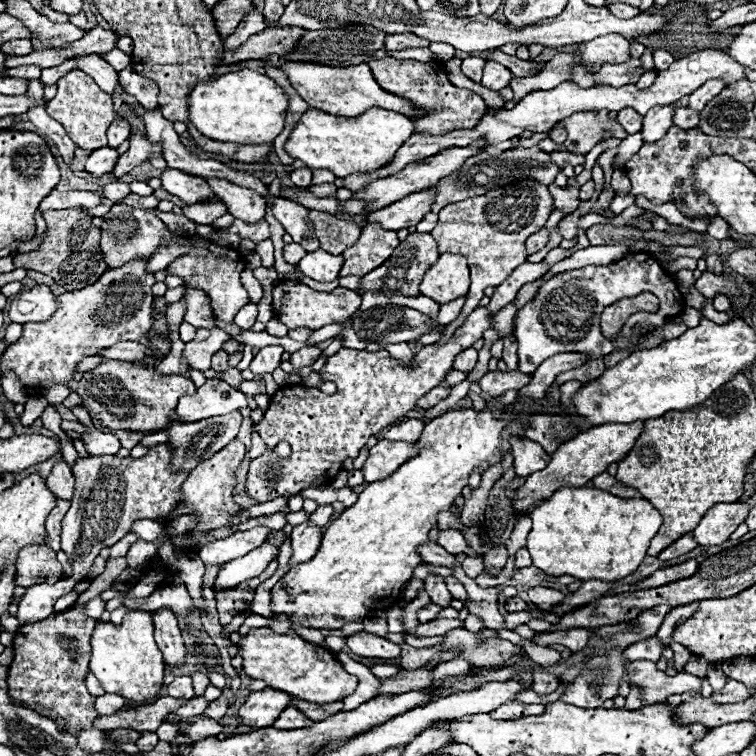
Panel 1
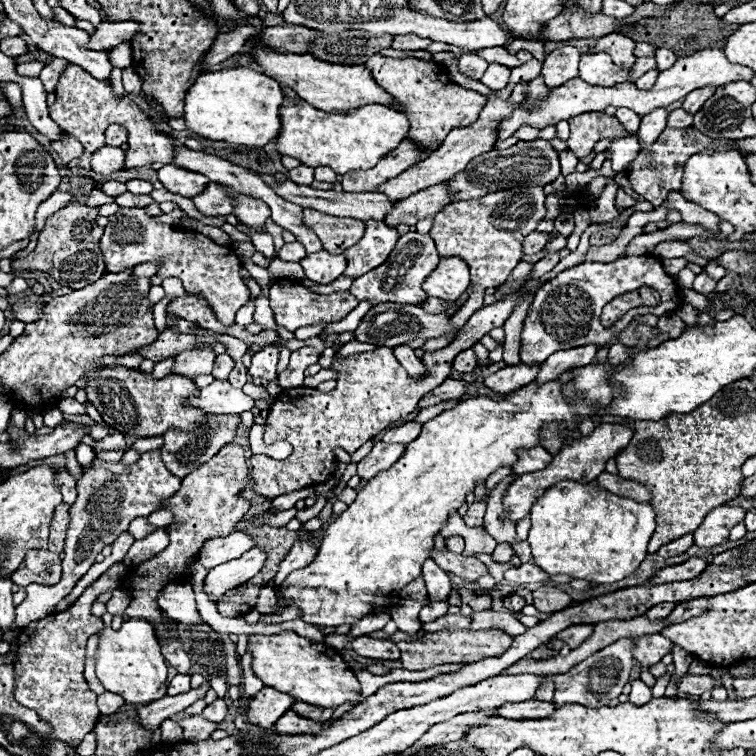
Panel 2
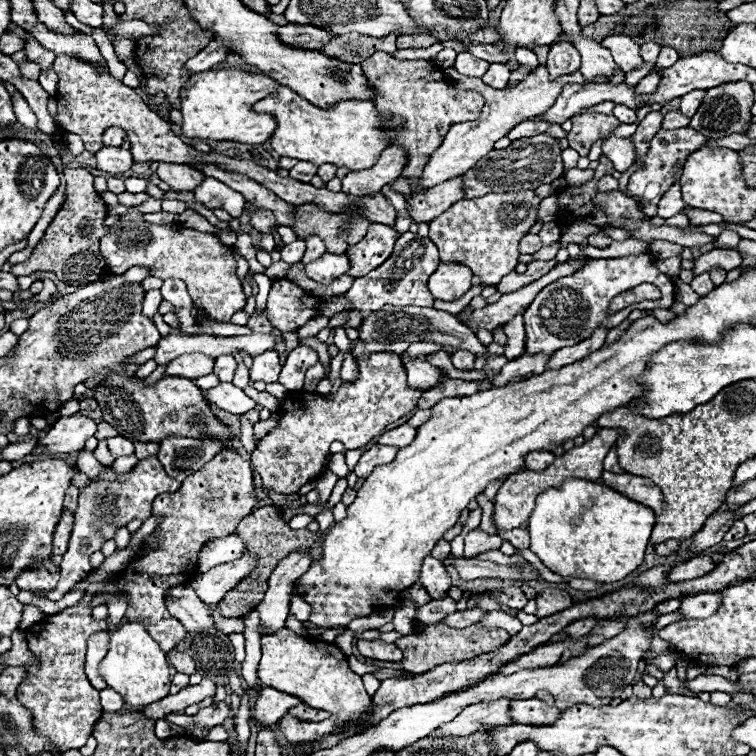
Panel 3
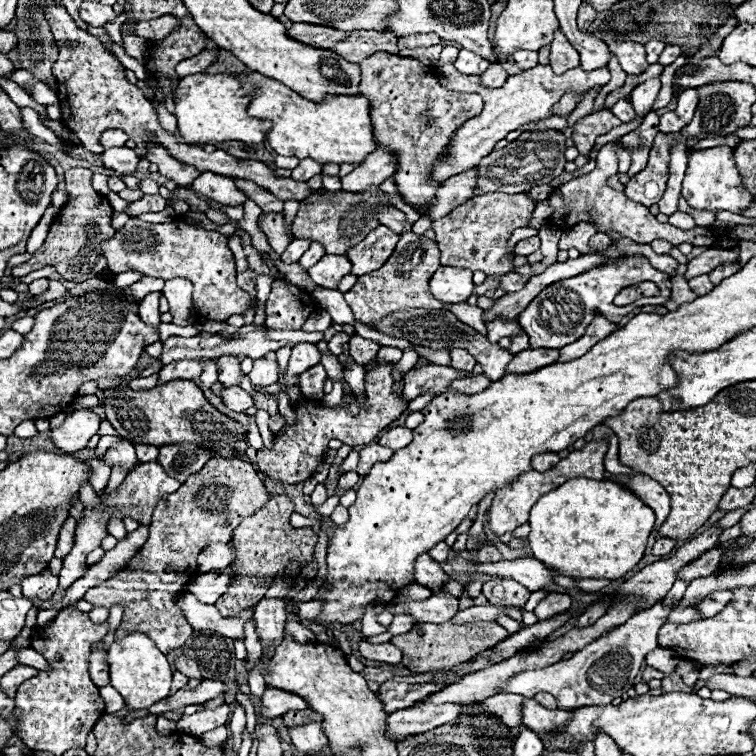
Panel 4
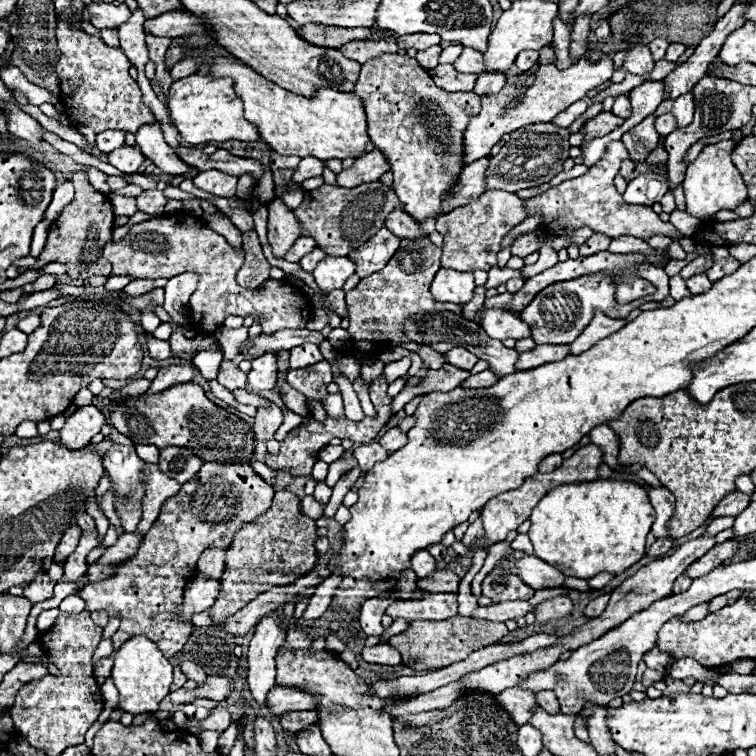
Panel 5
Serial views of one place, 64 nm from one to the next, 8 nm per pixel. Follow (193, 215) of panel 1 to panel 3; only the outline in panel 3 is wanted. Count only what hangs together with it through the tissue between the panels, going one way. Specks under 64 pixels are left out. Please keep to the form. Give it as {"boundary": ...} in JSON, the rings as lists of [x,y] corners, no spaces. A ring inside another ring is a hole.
{"boundary":[[[204,178],[204,182],[194,190],[196,202],[204,204],[208,210],[222,208],[226,210],[232,218],[240,218],[244,210],[244,196],[228,188],[224,182],[216,178]]]}

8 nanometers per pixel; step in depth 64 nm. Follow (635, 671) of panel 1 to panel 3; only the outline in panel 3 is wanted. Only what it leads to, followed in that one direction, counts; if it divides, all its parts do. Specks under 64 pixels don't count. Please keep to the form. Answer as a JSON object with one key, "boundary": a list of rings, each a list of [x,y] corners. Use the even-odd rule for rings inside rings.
{"boundary":[[[698,676],[694,680],[686,680],[684,686],[696,694],[700,692],[716,692],[716,690],[722,690],[722,692],[742,692],[742,686],[738,682],[730,682],[722,676]]]}

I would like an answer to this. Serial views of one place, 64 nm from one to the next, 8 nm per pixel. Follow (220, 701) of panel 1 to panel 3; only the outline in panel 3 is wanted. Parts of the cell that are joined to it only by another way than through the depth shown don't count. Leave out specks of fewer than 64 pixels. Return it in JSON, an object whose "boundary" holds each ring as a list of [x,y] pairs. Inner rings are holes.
{"boundary":[[[218,702],[218,704],[212,704],[212,706],[208,706],[208,708],[202,708],[202,710],[194,716],[194,720],[196,720],[200,726],[214,728],[214,726],[220,726],[220,724],[226,720],[228,712],[230,712],[230,708],[228,708],[224,702]]]}

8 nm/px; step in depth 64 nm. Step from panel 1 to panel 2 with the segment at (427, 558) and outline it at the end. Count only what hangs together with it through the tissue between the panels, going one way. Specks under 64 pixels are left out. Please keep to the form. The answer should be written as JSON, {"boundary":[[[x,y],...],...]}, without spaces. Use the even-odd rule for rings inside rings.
{"boundary":[[[432,548],[430,550],[430,558],[434,562],[438,562],[438,566],[446,572],[452,572],[460,578],[464,578],[466,582],[474,582],[478,580],[482,574],[488,572],[488,568],[474,556],[460,556],[460,554],[454,554],[454,552],[444,552],[444,550],[436,550]]]}

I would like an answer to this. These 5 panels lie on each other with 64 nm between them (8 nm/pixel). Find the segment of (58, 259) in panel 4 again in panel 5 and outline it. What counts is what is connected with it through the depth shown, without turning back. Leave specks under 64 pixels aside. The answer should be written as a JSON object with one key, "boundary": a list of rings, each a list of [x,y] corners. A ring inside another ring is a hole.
{"boundary":[[[84,170],[74,172],[68,180],[74,184],[74,190],[76,190],[74,200],[52,222],[48,242],[46,242],[44,250],[40,252],[40,256],[36,258],[36,264],[18,268],[20,274],[24,274],[28,270],[38,270],[50,262],[60,262],[60,264],[68,266],[66,274],[72,280],[86,280],[92,276],[110,276],[110,262],[102,256],[102,248],[106,242],[112,240],[112,230],[114,230],[114,212],[112,212],[110,200],[108,200],[108,196],[96,192],[90,186]]]}

